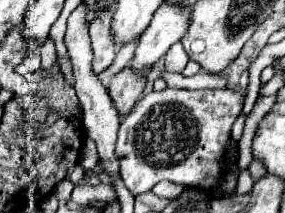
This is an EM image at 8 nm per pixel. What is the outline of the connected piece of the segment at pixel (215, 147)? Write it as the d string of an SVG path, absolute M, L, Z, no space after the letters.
M164 89L144 95L134 109L124 117L118 129L116 141L116 159L120 163L120 175L132 195L150 191L158 181L172 181L178 185L194 187L206 195L218 193L224 177L228 141L232 125L242 111L244 95L230 89Z

